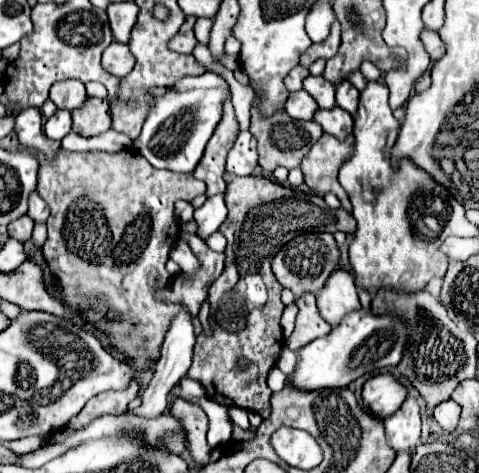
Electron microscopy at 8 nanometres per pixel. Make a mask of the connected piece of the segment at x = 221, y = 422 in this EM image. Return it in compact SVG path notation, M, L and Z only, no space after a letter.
M202 396L202 398L188 398L188 402L198 404L209 419L209 429L207 432L207 441L212 448L218 448L220 444L230 442L230 432L232 432L232 420L228 418L228 408Z

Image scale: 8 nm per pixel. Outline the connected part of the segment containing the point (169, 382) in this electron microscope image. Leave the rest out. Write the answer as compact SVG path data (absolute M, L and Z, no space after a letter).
M180 304L182 310L172 318L172 324L170 324L170 330L166 332L166 338L164 338L164 344L162 344L162 356L160 360L156 362L156 374L154 378L150 380L148 388L144 390L142 394L142 402L140 406L132 408L130 412L134 414L140 414L140 416L146 416L146 418L154 418L154 416L160 416L162 412L166 412L166 406L168 406L168 394L172 390L174 384L180 382L182 376L186 376L188 368L190 368L190 362L192 362L192 348L194 348L194 342L196 342L196 334L194 334L194 324L192 324L192 314L188 310L188 306Z

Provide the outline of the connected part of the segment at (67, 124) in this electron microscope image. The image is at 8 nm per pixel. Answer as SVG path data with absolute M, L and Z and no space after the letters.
M56 110L56 114L44 124L44 132L50 140L62 140L70 130L72 130L72 118L68 110Z

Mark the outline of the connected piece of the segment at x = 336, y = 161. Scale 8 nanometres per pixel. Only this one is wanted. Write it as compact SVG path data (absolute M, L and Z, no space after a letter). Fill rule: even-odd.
M324 134L312 150L302 160L304 182L314 194L334 192L346 212L352 212L352 204L348 200L346 190L338 182L338 170L342 162L350 156L354 146L354 136L346 136L346 140L338 140L336 136Z

